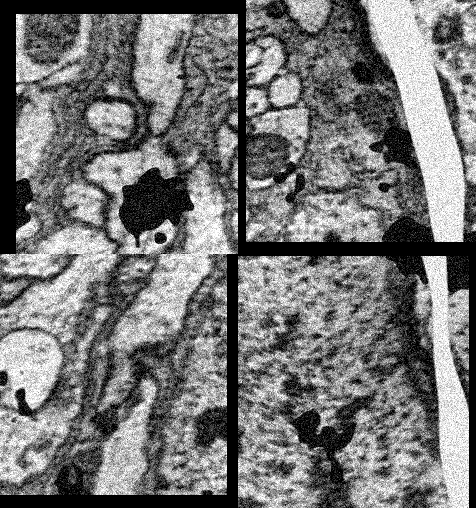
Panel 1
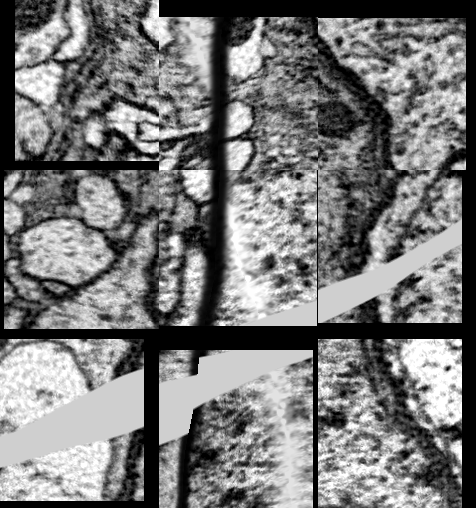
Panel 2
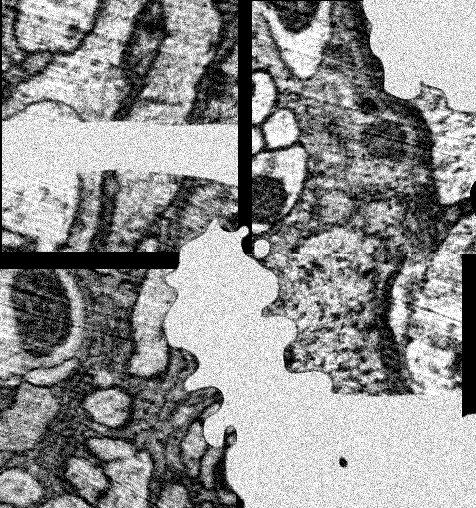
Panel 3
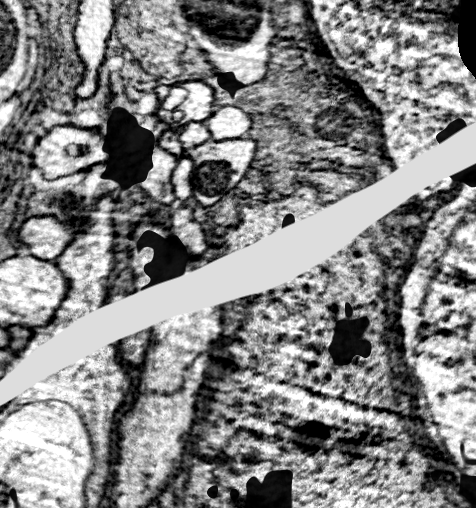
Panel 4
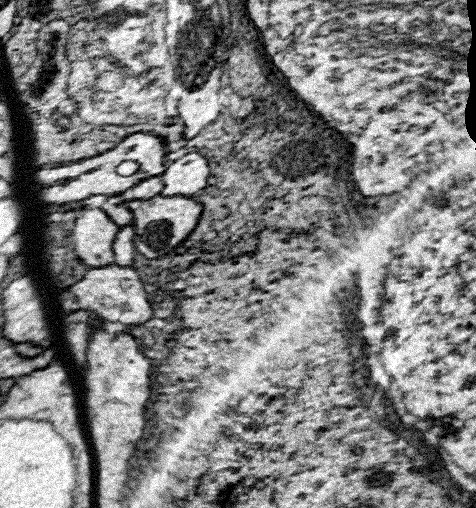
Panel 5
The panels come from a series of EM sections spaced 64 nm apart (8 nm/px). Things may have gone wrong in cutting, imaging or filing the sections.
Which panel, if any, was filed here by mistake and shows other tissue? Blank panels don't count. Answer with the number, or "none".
none

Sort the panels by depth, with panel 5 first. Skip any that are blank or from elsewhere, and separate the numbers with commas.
5, 2, 4, 3, 1

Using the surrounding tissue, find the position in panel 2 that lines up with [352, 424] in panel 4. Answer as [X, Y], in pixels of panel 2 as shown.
[325, 395]

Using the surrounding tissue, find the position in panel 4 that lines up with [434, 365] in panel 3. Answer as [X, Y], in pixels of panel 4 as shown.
[444, 355]

